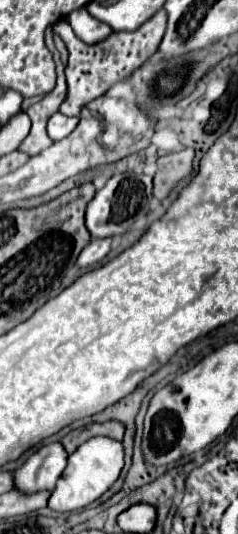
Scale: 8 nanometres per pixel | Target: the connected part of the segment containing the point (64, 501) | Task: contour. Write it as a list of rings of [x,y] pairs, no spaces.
[[[97,436],[81,444],[67,460],[67,468],[63,470],[59,484],[51,492],[49,508],[55,512],[75,512],[91,502],[95,502],[101,494],[105,494],[111,484],[119,478],[123,468],[123,444],[117,440],[107,440],[105,436]]]

